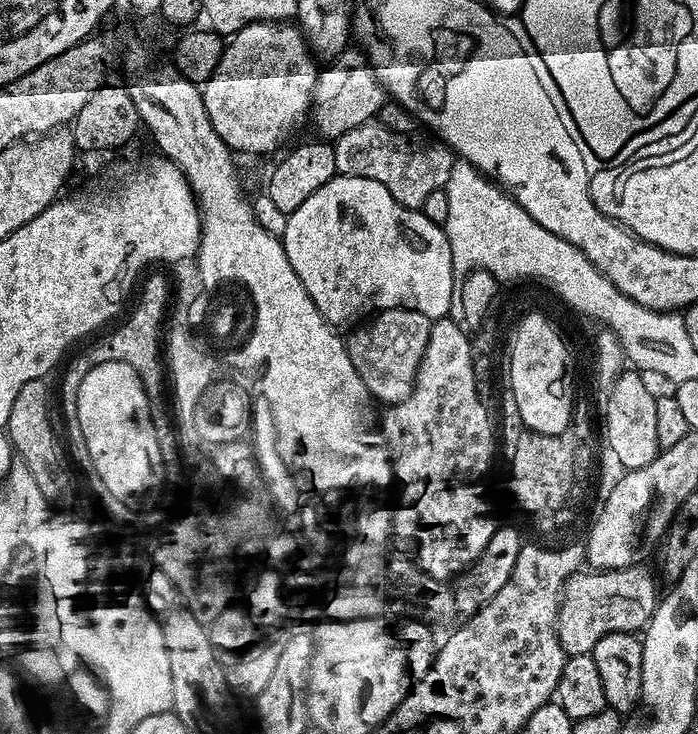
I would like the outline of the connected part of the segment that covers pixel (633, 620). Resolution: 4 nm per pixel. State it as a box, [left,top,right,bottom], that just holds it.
[556,564,662,657]

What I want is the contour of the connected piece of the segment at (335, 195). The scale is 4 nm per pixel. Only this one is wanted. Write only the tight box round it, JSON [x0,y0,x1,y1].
[282,175,458,329]

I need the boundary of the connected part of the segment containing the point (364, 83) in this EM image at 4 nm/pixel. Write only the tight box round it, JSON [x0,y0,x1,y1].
[310,46,386,137]

